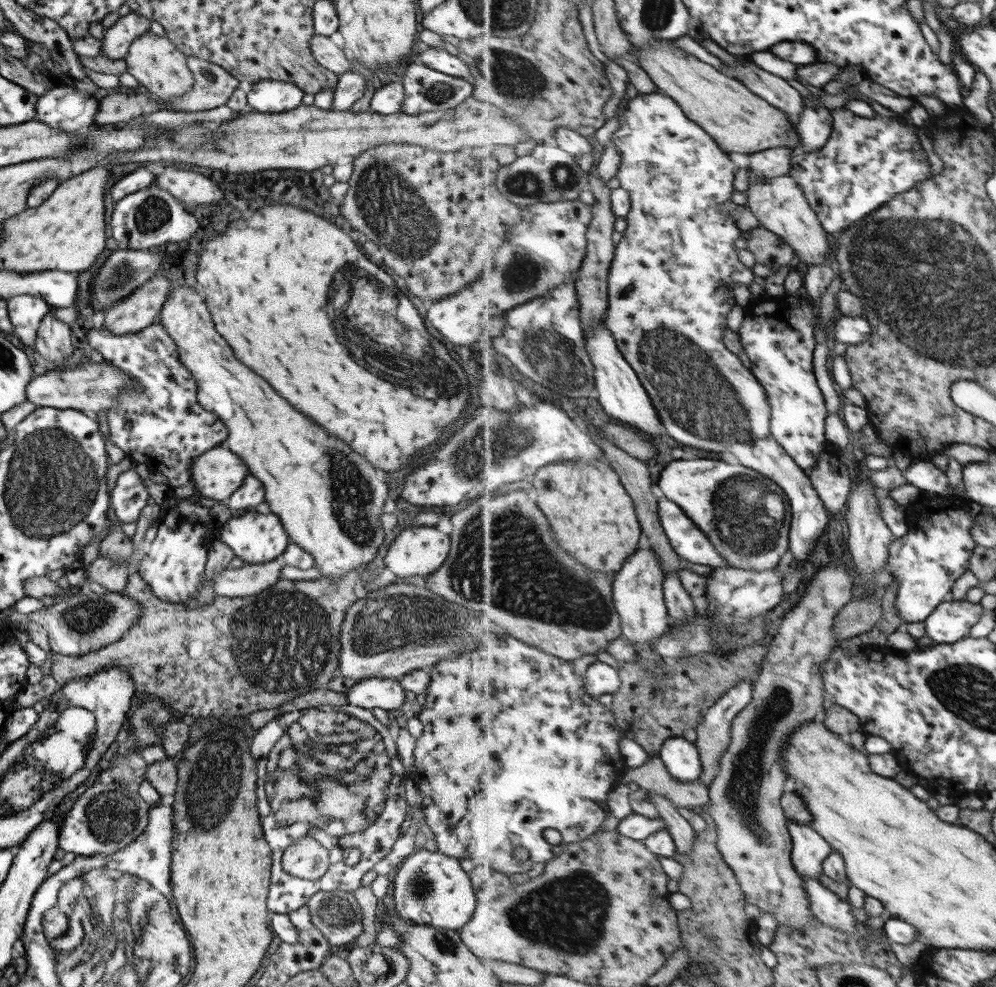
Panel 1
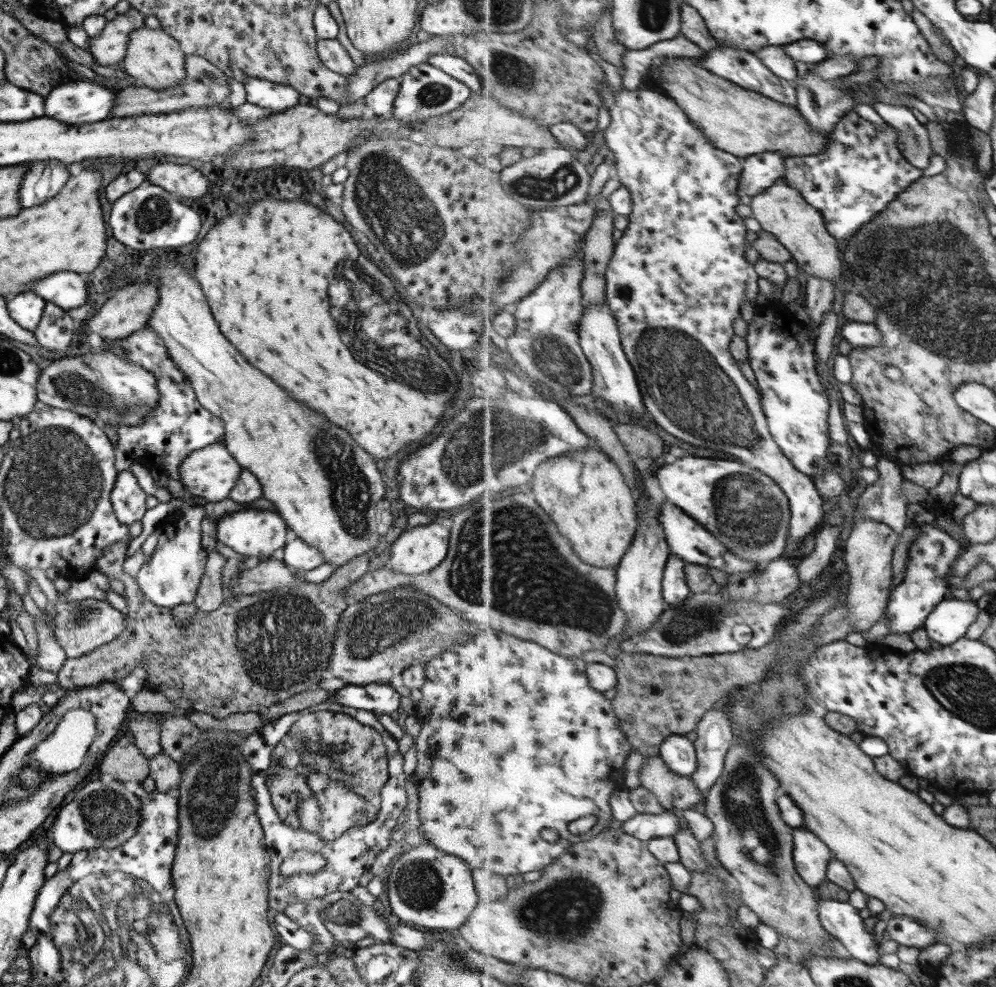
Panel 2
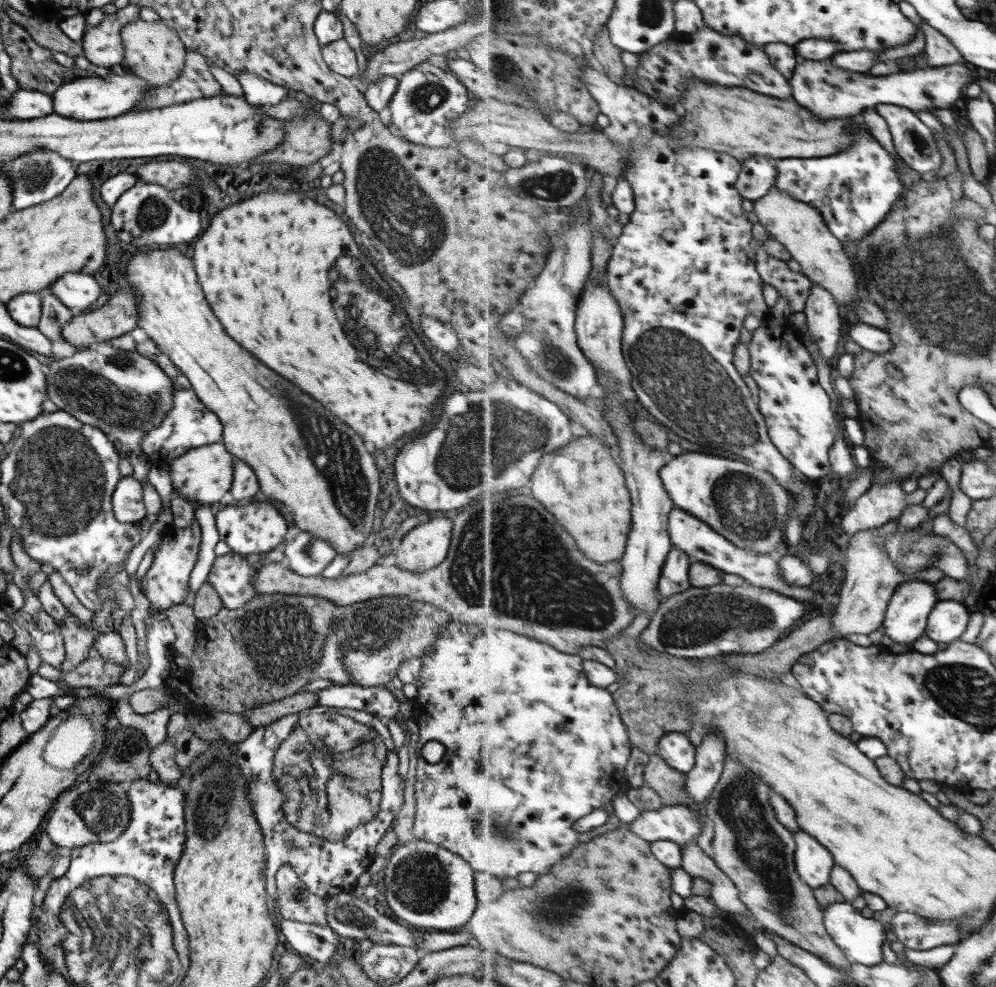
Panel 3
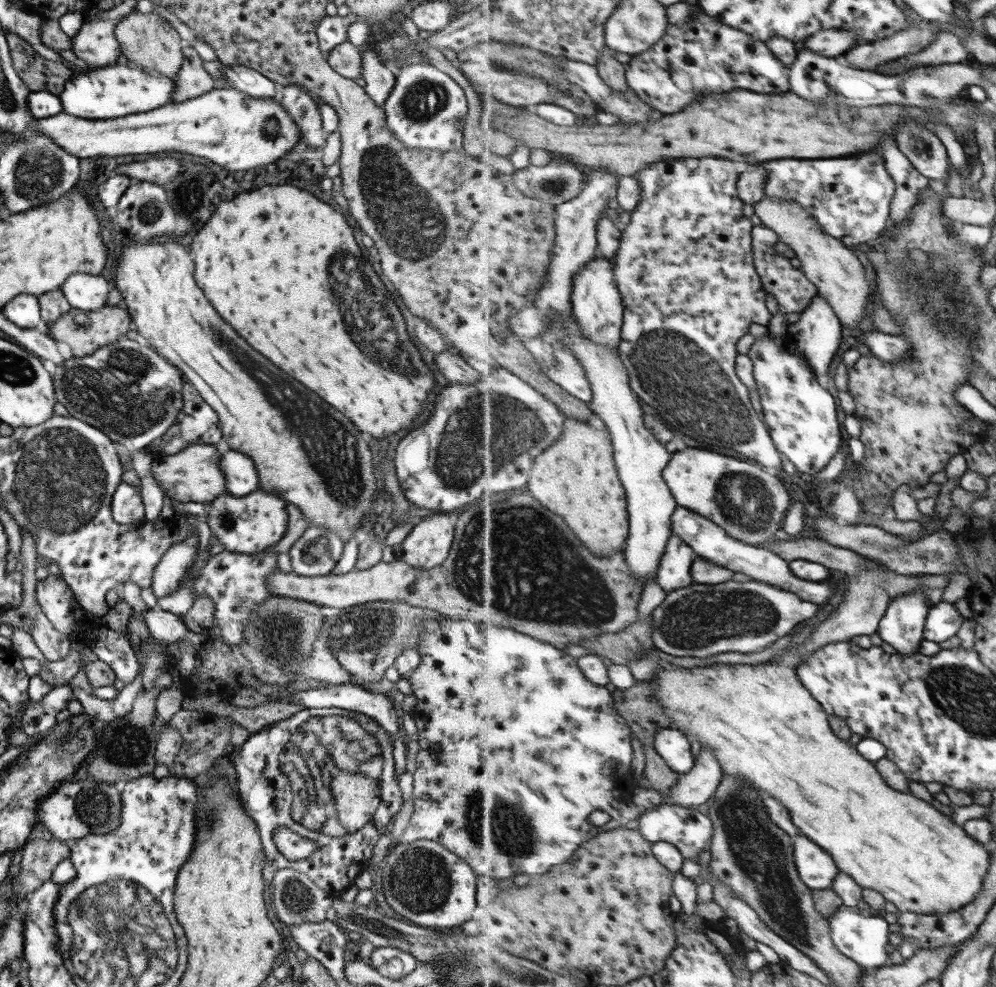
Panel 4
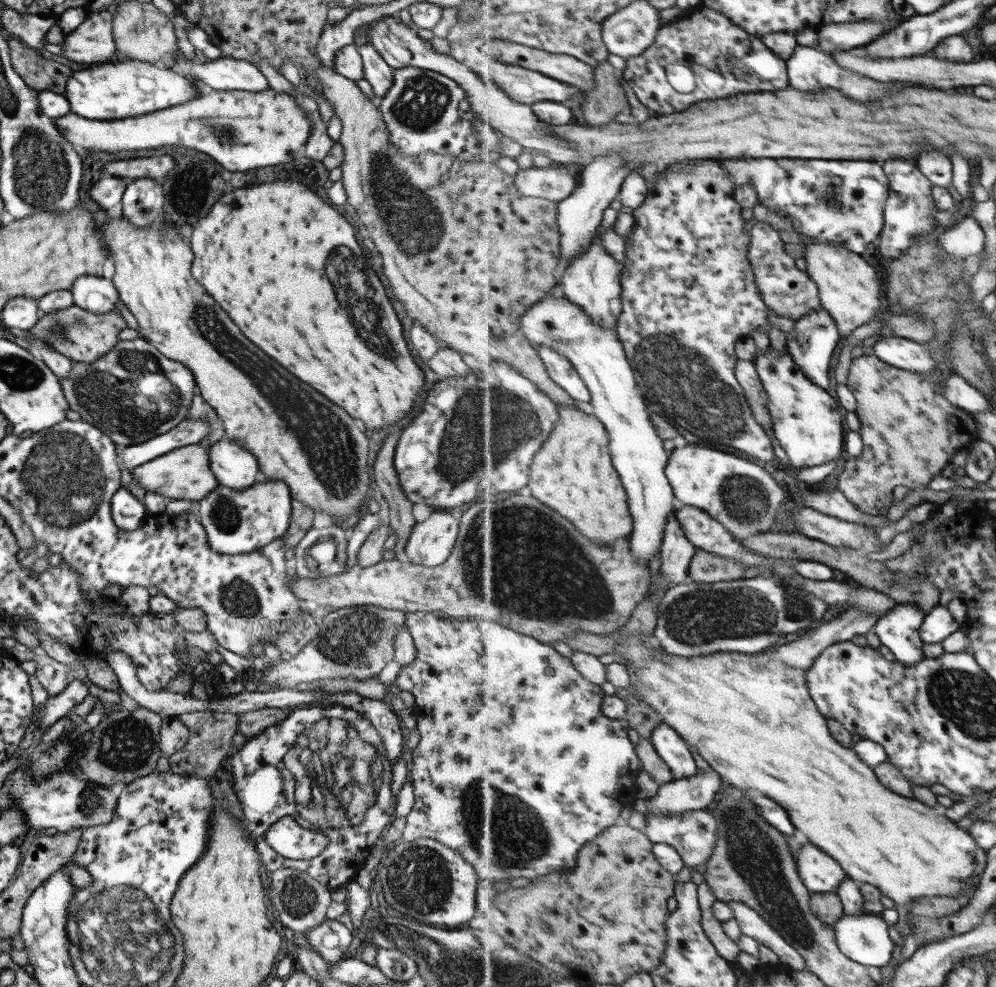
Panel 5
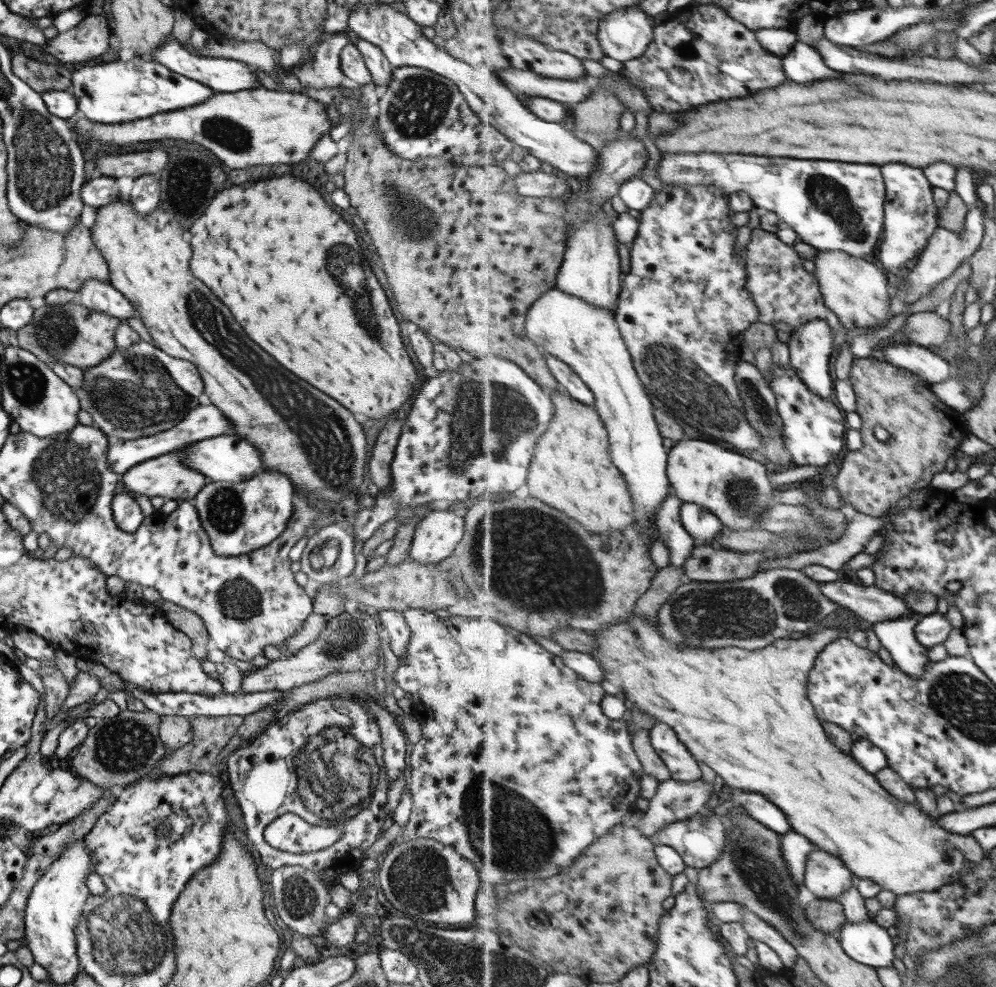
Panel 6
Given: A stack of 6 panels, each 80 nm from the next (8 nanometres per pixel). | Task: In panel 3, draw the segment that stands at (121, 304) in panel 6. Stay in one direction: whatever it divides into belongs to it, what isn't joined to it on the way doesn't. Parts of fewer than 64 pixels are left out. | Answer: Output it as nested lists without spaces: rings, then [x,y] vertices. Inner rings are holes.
[[[77,272],[62,274],[57,280],[51,282],[47,292],[74,312],[83,311],[91,306],[102,294],[92,275]]]

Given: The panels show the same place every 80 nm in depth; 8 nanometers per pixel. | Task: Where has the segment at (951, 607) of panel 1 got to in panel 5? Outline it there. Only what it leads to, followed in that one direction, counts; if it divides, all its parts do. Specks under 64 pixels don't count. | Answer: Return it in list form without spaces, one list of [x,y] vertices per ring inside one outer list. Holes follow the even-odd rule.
[[[937,605],[926,614],[926,620],[919,632],[924,644],[936,644],[950,638],[951,634],[960,630],[960,627],[961,624],[957,624],[947,605]]]

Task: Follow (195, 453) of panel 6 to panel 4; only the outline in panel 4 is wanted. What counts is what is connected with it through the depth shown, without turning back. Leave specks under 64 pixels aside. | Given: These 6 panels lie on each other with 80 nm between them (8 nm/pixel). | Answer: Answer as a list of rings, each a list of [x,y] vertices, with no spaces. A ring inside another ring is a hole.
[[[227,450],[218,462],[223,471],[226,492],[235,498],[247,496],[258,489],[258,478],[252,460],[237,450]]]

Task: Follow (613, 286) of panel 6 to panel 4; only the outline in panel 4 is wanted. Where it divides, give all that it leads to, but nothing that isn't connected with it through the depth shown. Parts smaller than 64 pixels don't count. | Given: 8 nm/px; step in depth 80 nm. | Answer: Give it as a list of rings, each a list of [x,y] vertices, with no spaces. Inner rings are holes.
[[[597,256],[595,260],[592,260],[575,275],[571,298],[573,299],[572,312],[578,318],[578,322],[581,322],[582,333],[598,344],[620,348],[624,306],[618,282],[615,280],[613,262],[603,256]]]

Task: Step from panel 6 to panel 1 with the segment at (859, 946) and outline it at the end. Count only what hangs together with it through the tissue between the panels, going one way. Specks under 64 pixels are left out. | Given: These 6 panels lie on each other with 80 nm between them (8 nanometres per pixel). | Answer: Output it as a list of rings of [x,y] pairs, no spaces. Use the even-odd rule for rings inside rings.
[[[803,876],[810,909],[813,915],[827,926],[835,927],[846,933],[856,933],[855,916],[849,906],[838,894],[827,888],[820,879]]]

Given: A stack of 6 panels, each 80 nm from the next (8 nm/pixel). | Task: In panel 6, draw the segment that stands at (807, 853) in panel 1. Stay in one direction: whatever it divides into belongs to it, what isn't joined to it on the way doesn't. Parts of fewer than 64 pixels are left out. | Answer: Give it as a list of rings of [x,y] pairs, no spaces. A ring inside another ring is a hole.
[[[815,849],[806,860],[804,886],[817,898],[824,901],[838,901],[842,894],[857,885],[857,877],[842,858]]]

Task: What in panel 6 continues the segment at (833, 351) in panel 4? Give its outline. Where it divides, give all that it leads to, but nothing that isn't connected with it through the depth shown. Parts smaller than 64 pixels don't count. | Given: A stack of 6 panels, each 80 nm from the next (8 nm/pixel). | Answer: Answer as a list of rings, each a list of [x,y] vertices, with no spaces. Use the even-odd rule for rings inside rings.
[[[817,318],[814,321],[806,322],[801,329],[792,332],[787,342],[789,346],[789,360],[797,371],[797,374],[804,380],[804,383],[817,394],[827,400],[835,400],[835,380],[831,378],[831,354],[833,354],[835,336],[827,319]]]

